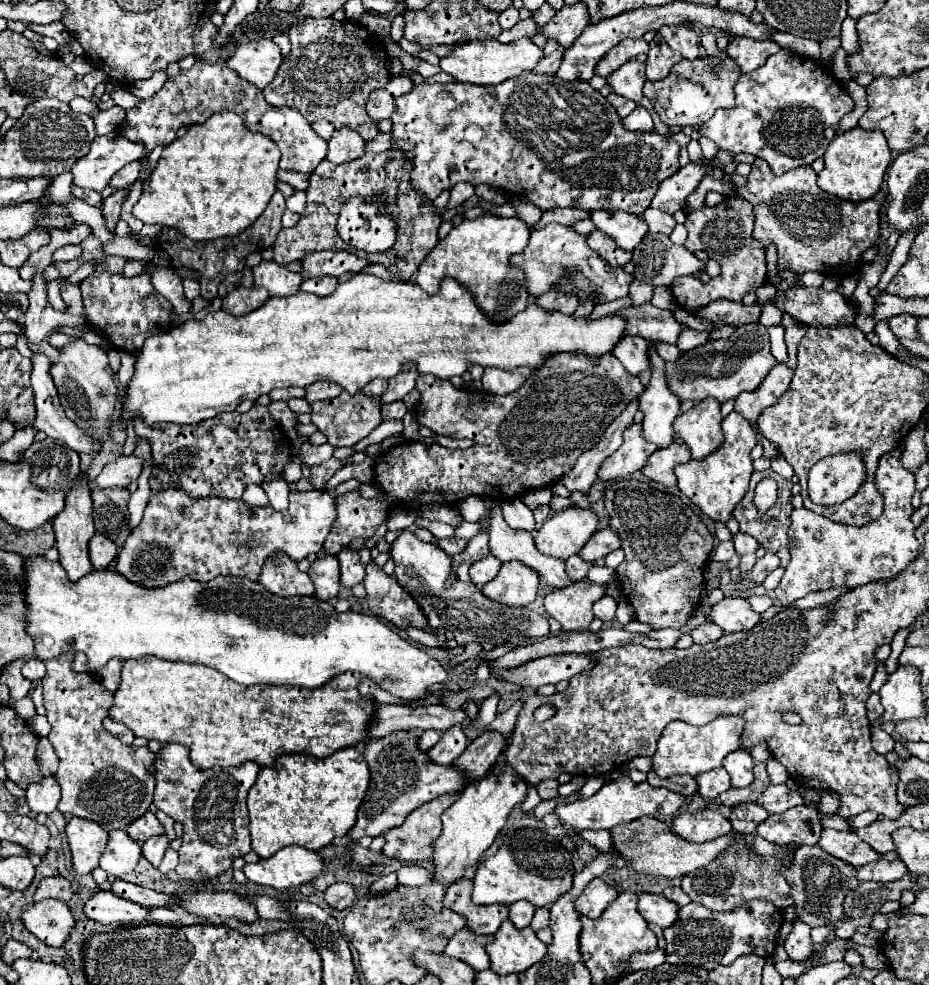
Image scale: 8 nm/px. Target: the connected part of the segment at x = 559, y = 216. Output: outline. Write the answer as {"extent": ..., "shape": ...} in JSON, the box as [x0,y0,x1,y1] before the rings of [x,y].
{"extent":[536,209,590,227],"shape":[[[552,209],[552,211],[544,211],[542,219],[538,221],[536,227],[546,227],[550,223],[558,223],[558,225],[572,225],[580,219],[586,219],[590,213],[582,211],[582,209]]]}

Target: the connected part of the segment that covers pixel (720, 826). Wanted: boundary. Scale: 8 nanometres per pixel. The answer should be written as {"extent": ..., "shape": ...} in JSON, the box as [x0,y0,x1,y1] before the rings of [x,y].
{"extent":[672,809,732,843],"shape":[[[706,809],[704,813],[698,813],[698,815],[680,813],[678,819],[674,817],[672,827],[680,837],[688,841],[696,841],[696,843],[716,839],[720,835],[726,835],[732,829],[730,821],[722,813],[712,809]]]}

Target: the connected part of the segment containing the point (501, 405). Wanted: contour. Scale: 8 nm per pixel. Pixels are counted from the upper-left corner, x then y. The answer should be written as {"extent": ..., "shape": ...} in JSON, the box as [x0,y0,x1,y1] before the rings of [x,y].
{"extent":[376,353,644,509],"shape":[[[576,353],[552,355],[544,369],[536,369],[532,379],[528,379],[528,383],[520,387],[520,391],[504,397],[488,395],[486,391],[456,389],[450,381],[436,379],[434,375],[420,375],[416,381],[416,389],[422,393],[422,399],[416,407],[418,423],[428,427],[436,435],[472,439],[474,449],[452,451],[442,445],[404,441],[392,451],[380,455],[376,463],[376,483],[390,499],[406,503],[408,509],[430,503],[452,505],[466,495],[492,497],[492,493],[498,493],[500,497],[510,499],[528,489],[546,487],[548,483],[562,479],[562,475],[570,471],[576,459],[600,441],[606,427],[624,411],[624,407],[630,401],[638,399],[644,391],[640,379],[628,375],[620,361],[614,359],[614,355],[606,355],[596,363],[586,355]]]}

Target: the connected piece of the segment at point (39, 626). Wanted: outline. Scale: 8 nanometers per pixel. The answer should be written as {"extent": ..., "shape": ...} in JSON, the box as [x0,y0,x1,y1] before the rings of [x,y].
{"extent":[26,557,452,699],"shape":[[[28,557],[26,559],[26,603],[28,603],[28,633],[32,635],[34,643],[36,643],[36,655],[38,659],[50,659],[50,657],[56,657],[60,653],[66,653],[66,651],[84,651],[88,655],[88,665],[92,673],[96,673],[98,669],[102,669],[112,657],[118,657],[120,661],[126,661],[126,659],[142,659],[142,657],[160,657],[164,661],[182,661],[182,663],[196,663],[196,665],[206,665],[206,667],[212,667],[212,669],[218,669],[220,673],[228,675],[230,679],[234,679],[236,683],[242,683],[242,685],[298,685],[298,687],[320,687],[324,683],[328,683],[332,677],[344,673],[344,671],[352,671],[352,673],[360,673],[364,677],[368,677],[370,681],[374,681],[380,689],[392,693],[394,697],[400,697],[400,699],[424,699],[424,695],[428,695],[428,689],[432,685],[438,685],[438,683],[444,683],[446,679],[450,679],[452,675],[448,673],[448,669],[444,665],[440,665],[434,657],[430,657],[424,649],[412,645],[410,641],[404,641],[400,635],[396,635],[386,623],[382,623],[378,617],[374,615],[366,615],[366,613],[356,613],[356,611],[346,611],[346,613],[336,613],[336,609],[328,603],[328,601],[320,601],[316,597],[280,597],[280,595],[274,595],[270,591],[266,591],[266,587],[262,587],[258,581],[252,581],[248,577],[216,577],[212,581],[206,581],[206,583],[198,583],[198,581],[192,581],[188,577],[176,581],[176,583],[170,583],[166,587],[158,587],[158,589],[150,589],[150,587],[144,587],[144,585],[138,585],[138,583],[132,583],[128,581],[124,575],[120,575],[116,569],[92,569],[90,573],[86,573],[82,579],[78,579],[76,583],[72,583],[66,575],[66,569],[58,563],[58,561],[48,561],[46,557]]]}

